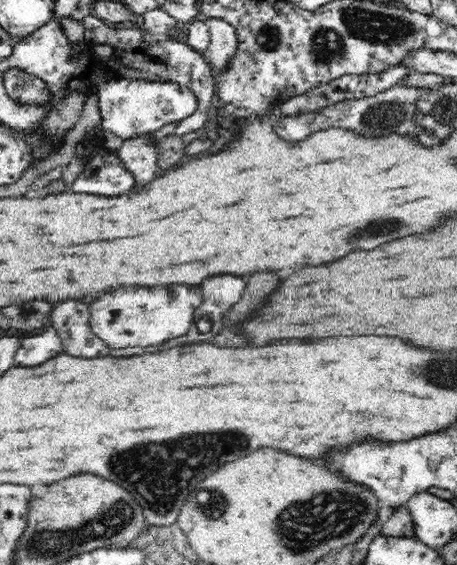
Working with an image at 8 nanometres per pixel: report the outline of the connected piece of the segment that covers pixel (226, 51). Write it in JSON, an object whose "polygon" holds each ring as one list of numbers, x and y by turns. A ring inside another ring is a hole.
{"polygon":[[203,16,202,22,210,31,210,44,202,58,214,71,220,70,235,51,238,42,236,29,221,17]]}

